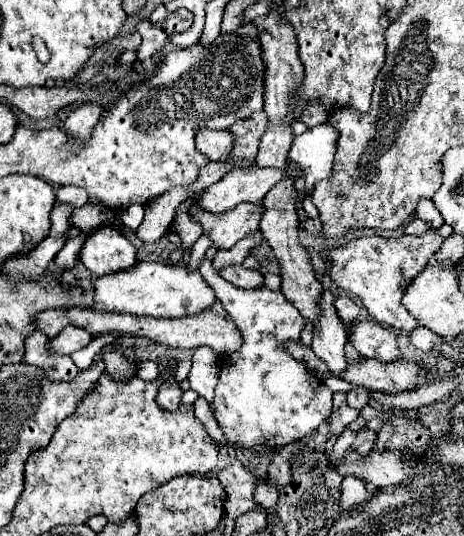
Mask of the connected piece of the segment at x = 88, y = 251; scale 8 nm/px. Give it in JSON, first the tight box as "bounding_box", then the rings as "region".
{"bounding_box":[80,227,138,277],"region":[[[100,227],[86,239],[80,261],[94,277],[128,271],[138,263],[136,247],[112,227]]]}

